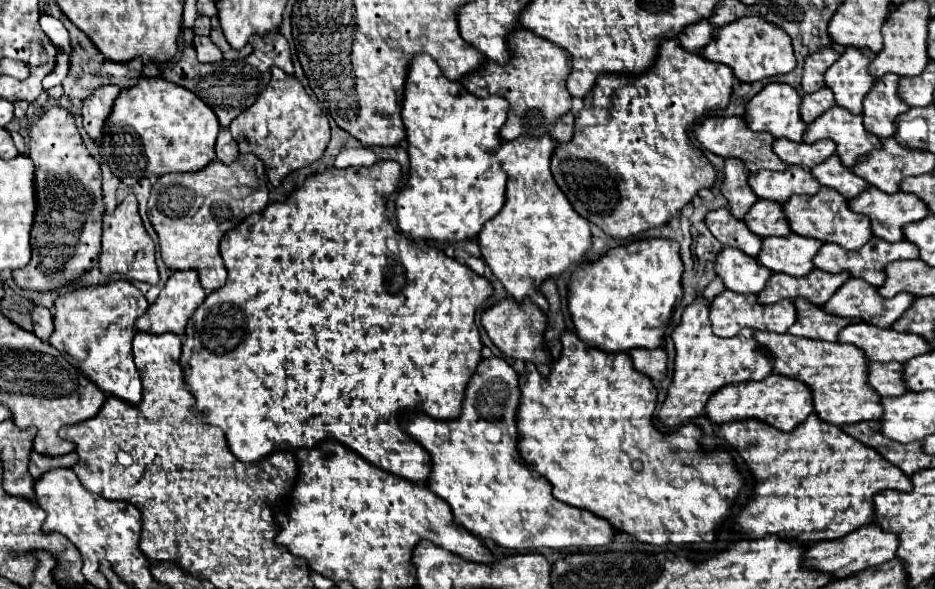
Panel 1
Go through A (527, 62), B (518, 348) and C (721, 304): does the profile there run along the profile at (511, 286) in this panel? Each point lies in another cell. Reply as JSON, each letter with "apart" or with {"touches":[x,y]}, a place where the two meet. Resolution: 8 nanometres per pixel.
{"A":{"touches":[526,135]},"B":{"touches":[528,299]},"C":"apart"}

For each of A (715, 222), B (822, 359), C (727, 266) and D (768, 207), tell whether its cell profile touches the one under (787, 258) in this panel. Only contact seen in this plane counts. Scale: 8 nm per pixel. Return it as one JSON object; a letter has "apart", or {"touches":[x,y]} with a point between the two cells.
{"A":{"touches":[759,249]},"B":"apart","C":{"touches":[762,266]},"D":{"touches":[775,236]}}

